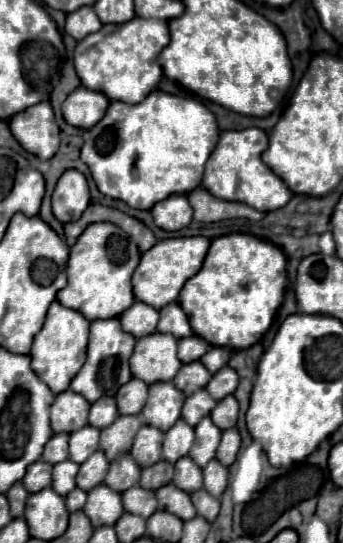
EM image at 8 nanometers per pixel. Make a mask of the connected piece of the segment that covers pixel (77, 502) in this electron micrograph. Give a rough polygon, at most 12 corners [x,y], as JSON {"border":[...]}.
{"border":[[79,488],[67,494],[67,510],[77,512],[85,506],[87,494]]}

